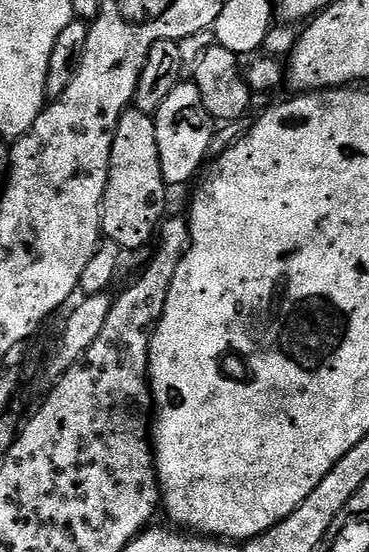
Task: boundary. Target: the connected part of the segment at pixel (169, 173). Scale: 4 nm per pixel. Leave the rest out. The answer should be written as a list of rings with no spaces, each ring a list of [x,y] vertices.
[[[182,83],[178,87],[174,87],[174,91],[170,91],[166,103],[162,103],[162,107],[158,107],[154,120],[164,183],[169,187],[184,185],[200,168],[202,168],[201,170],[205,168],[214,136],[214,128],[212,129],[214,120],[210,111],[206,109],[206,104],[202,101],[202,95],[199,94],[196,84]]]

